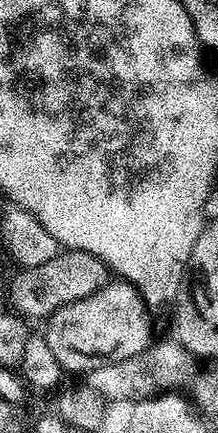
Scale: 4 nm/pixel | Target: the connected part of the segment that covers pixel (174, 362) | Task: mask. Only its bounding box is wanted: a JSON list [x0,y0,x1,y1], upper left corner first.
[89,337,189,403]

